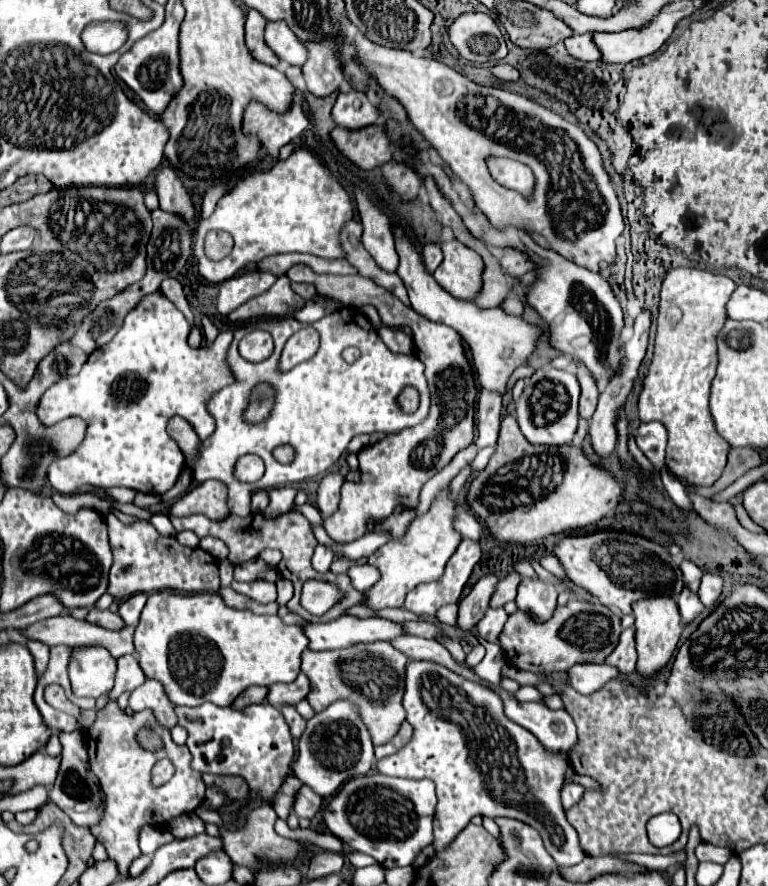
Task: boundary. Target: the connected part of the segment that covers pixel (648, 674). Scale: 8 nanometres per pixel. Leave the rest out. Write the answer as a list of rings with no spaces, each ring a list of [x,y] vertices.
[[[660,596],[660,598],[646,598],[640,602],[632,604],[634,618],[636,618],[636,650],[638,650],[638,662],[636,662],[636,672],[642,678],[654,678],[674,656],[676,644],[682,634],[682,622],[680,622],[680,612],[676,610],[674,598]]]

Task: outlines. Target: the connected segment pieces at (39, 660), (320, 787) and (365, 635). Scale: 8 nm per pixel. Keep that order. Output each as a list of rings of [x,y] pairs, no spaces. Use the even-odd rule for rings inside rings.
[[[28,642],[28,650],[34,656],[34,668],[36,668],[36,674],[40,676],[48,666],[50,648],[48,646],[40,646],[40,642]]]
[[[338,700],[308,720],[306,732],[298,742],[298,756],[292,770],[294,776],[300,778],[306,786],[316,790],[320,796],[330,798],[346,780],[368,774],[372,762],[374,746],[366,726],[360,722],[360,716],[350,702]]]
[[[342,616],[332,622],[306,622],[302,626],[308,636],[310,650],[336,650],[348,648],[356,642],[376,642],[376,640],[394,640],[404,636],[404,626],[386,618],[356,618]]]

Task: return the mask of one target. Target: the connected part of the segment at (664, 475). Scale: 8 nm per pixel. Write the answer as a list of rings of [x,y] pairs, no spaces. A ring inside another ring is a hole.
[[[667,467],[661,470],[661,480],[668,496],[673,502],[686,511],[694,510],[686,493],[685,487],[677,476],[674,476]]]

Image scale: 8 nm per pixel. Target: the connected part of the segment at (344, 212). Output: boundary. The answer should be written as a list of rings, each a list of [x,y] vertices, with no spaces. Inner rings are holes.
[[[294,150],[294,154],[278,162],[274,168],[264,171],[253,171],[242,178],[236,188],[220,198],[214,214],[208,220],[200,220],[196,228],[196,244],[194,244],[194,260],[198,264],[200,274],[208,282],[224,282],[232,276],[236,276],[242,268],[246,268],[252,262],[260,262],[264,256],[270,254],[282,254],[282,252],[308,252],[322,258],[344,258],[344,252],[340,250],[338,232],[344,222],[352,218],[352,204],[346,190],[338,184],[338,180],[314,158],[308,150]],[[210,230],[226,230],[234,238],[234,250],[230,256],[226,256],[220,262],[212,262],[204,254],[204,236]]]

